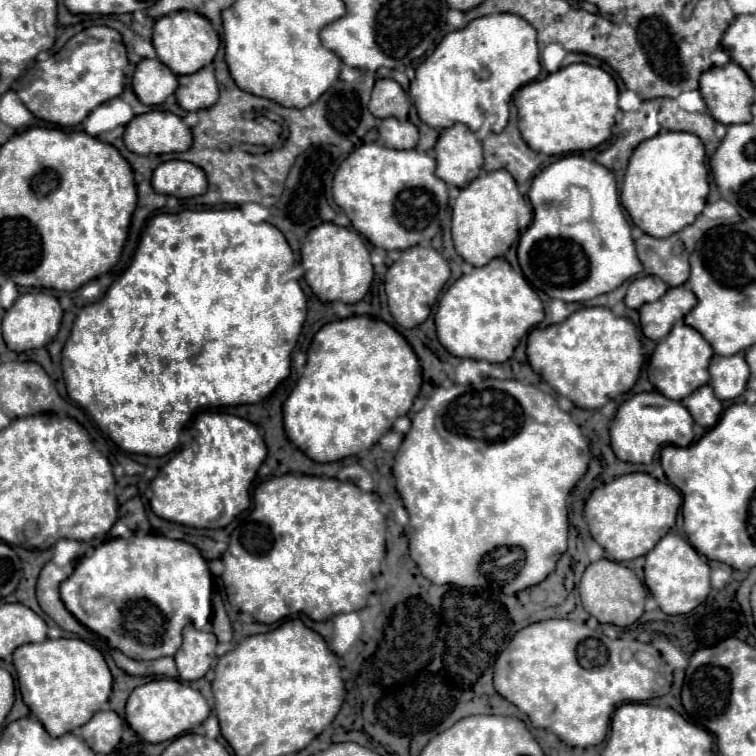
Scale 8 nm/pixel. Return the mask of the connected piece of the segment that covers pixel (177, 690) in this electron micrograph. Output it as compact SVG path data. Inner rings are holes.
M152 680L132 690L126 702L126 722L146 742L166 742L198 728L210 714L206 698L180 680Z

